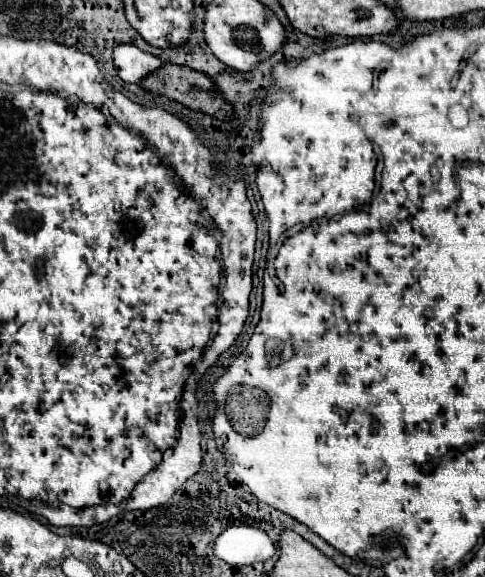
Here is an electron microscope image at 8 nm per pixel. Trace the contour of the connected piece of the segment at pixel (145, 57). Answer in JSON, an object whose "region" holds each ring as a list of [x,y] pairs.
{"region":[[[119,44],[113,50],[113,62],[119,72],[119,78],[123,78],[129,84],[141,84],[145,76],[161,68],[161,60],[153,54],[147,54],[139,50],[133,44]]]}

